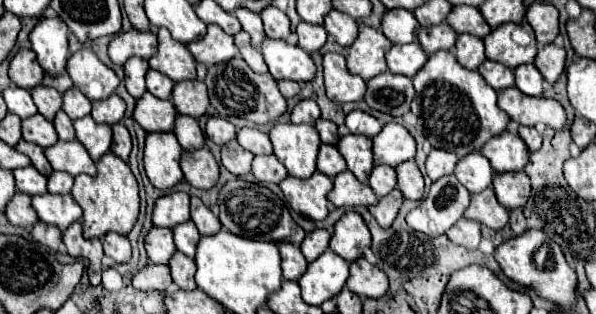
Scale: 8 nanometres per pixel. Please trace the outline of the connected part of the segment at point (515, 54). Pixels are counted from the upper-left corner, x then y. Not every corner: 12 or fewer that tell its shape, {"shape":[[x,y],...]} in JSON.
{"shape":[[514,23],[484,37],[486,57],[514,69],[532,63],[536,45],[516,45]]}

